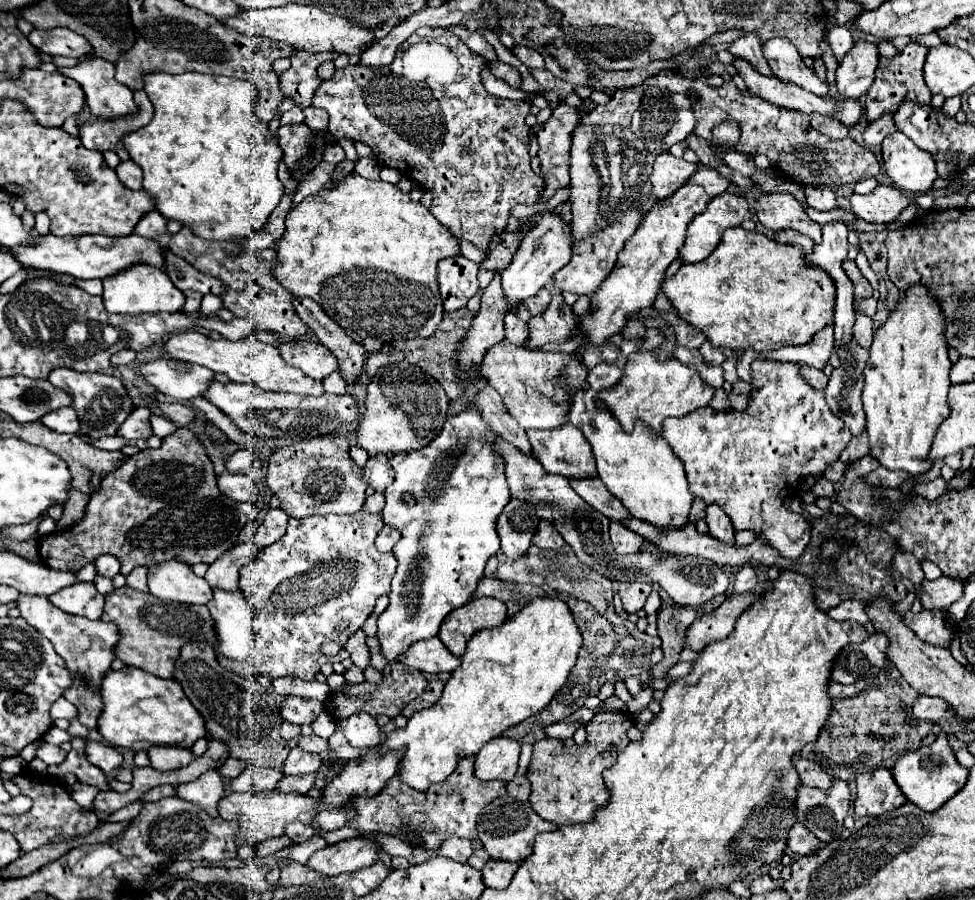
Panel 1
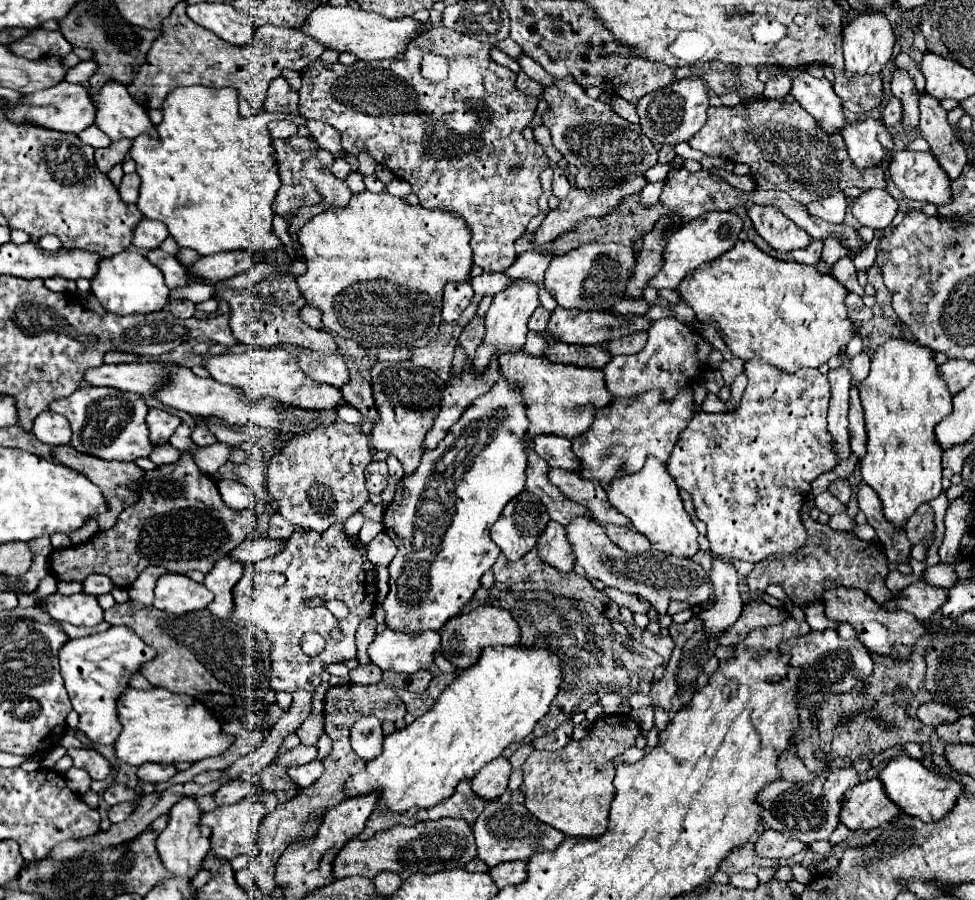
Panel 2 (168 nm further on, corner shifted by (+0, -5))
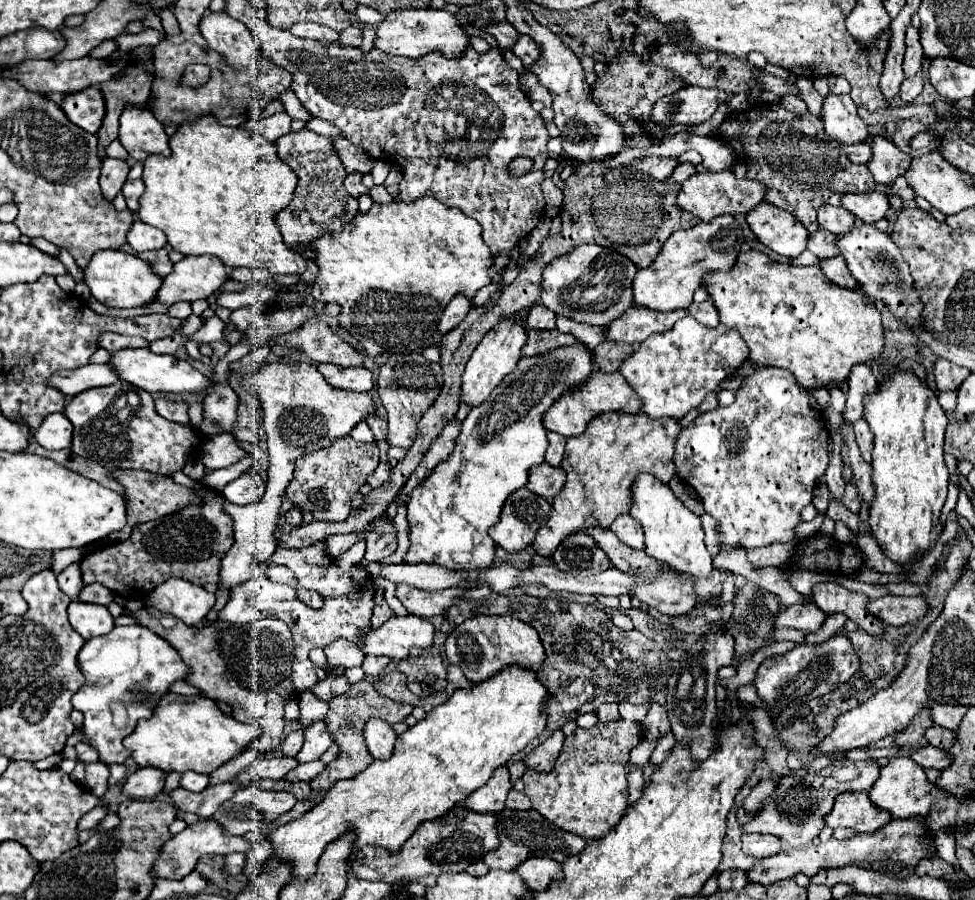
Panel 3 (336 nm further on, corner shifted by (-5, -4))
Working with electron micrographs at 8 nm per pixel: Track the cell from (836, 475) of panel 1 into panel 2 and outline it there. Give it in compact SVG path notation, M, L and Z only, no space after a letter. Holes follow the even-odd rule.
M846 478L834 480L834 482L828 486L828 490L830 490L842 504L848 504L848 500L850 500L850 484L848 484Z

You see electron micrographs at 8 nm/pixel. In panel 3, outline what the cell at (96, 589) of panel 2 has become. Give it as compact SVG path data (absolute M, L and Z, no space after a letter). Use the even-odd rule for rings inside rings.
M85 585L77 597L79 601L85 603L99 603L99 605L109 605L113 601L113 593L109 589L105 589L103 585Z

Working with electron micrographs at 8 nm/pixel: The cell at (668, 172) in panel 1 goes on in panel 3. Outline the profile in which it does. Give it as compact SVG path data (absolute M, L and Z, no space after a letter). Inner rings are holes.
M731 169L713 173L695 173L683 183L683 189L679 191L677 205L683 211L689 211L697 215L701 221L711 221L719 215L737 215L737 213L747 213L751 211L757 203L761 203L765 197L765 185L761 181L751 181L751 179L737 179Z

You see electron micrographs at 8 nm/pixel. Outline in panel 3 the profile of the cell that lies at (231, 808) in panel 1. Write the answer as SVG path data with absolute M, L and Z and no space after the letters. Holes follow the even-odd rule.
M201 819L199 823L195 825L189 825L185 831L181 831L177 837L173 837L171 841L167 841L163 847L161 847L161 853L155 861L155 879L183 879L187 877L197 861L205 855L229 855L229 853L249 853L251 849L251 843L245 839L245 837L227 837L225 831L221 829L219 823L211 821L211 819Z

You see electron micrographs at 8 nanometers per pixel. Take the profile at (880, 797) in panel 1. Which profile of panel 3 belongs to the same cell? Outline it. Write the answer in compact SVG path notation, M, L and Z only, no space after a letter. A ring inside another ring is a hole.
M841 793L833 805L833 811L825 815L827 827L849 827L857 833L873 833L889 821L891 815L875 807L867 793Z

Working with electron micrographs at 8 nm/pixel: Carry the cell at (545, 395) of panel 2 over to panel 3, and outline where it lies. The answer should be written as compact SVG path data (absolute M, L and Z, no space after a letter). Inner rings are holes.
M593 371L587 385L583 385L579 391L565 393L555 401L555 405L543 415L543 425L547 431L555 431L563 437L577 437L585 431L587 423L593 417L607 413L607 411L619 411L619 413L633 413L635 415L643 409L641 409L641 399L631 389L631 385L625 381L625 377L621 377L621 373Z

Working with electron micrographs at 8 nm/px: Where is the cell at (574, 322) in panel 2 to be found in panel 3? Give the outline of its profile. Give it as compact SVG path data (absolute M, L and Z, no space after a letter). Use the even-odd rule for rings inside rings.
M629 307L619 319L615 319L607 327L607 339L639 345L649 335L669 331L675 325L675 321L685 315L689 315L687 309L659 313L659 311L649 311L649 309L641 309L641 307Z

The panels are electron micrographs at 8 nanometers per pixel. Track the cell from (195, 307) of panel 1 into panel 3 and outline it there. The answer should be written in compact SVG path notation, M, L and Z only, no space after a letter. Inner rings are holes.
M181 301L181 303L175 303L169 307L167 311L169 317L177 317L177 319L187 319L191 315L191 303L187 301Z

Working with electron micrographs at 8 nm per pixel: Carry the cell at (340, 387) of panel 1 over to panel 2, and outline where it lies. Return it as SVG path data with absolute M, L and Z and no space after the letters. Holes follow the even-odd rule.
M344 404L344 406L338 406L336 412L338 412L338 418L344 420L344 422L348 422L348 424L360 424L362 422L362 414L354 406Z

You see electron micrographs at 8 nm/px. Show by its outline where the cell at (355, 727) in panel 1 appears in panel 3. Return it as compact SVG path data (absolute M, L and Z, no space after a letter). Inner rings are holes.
M369 719L365 725L365 741L373 759L389 759L397 741L395 731L383 719Z

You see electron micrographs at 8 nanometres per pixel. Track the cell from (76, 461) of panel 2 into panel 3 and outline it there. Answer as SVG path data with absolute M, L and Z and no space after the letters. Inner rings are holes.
M113 471L113 477L125 487L127 491L127 525L113 533L109 539L111 541L125 541L133 527L139 525L139 523L145 523L145 521L155 521L159 517L165 517L169 513L177 513L177 509L185 509L189 505L199 505L203 503L203 499L189 487L183 487L179 483L175 483L171 477L161 477L161 475L153 475L153 473L147 473L147 471Z

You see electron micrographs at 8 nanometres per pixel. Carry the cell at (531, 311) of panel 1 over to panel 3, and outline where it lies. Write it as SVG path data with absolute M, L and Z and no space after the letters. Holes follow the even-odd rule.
M535 305L529 311L527 327L531 327L531 329L555 329L555 313L549 309L543 309L543 305Z

